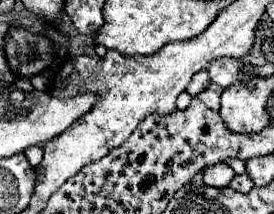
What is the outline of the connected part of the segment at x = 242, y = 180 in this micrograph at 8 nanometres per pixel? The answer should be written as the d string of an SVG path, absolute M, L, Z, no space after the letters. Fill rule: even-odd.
M235 175L229 187L231 187L231 189L235 189L235 191L241 191L241 193L247 193L249 189L253 189L253 183L249 181L249 177L247 177L247 175Z

